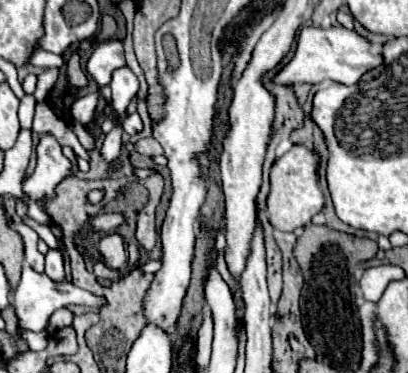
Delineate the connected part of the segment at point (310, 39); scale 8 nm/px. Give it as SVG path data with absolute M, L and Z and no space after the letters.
M303 27L297 39L295 55L287 65L279 69L273 77L277 85L295 85L295 83L321 83L321 81L337 81L345 85L357 83L367 71L379 67L383 63L381 55L369 53L369 43L351 29L345 27Z

